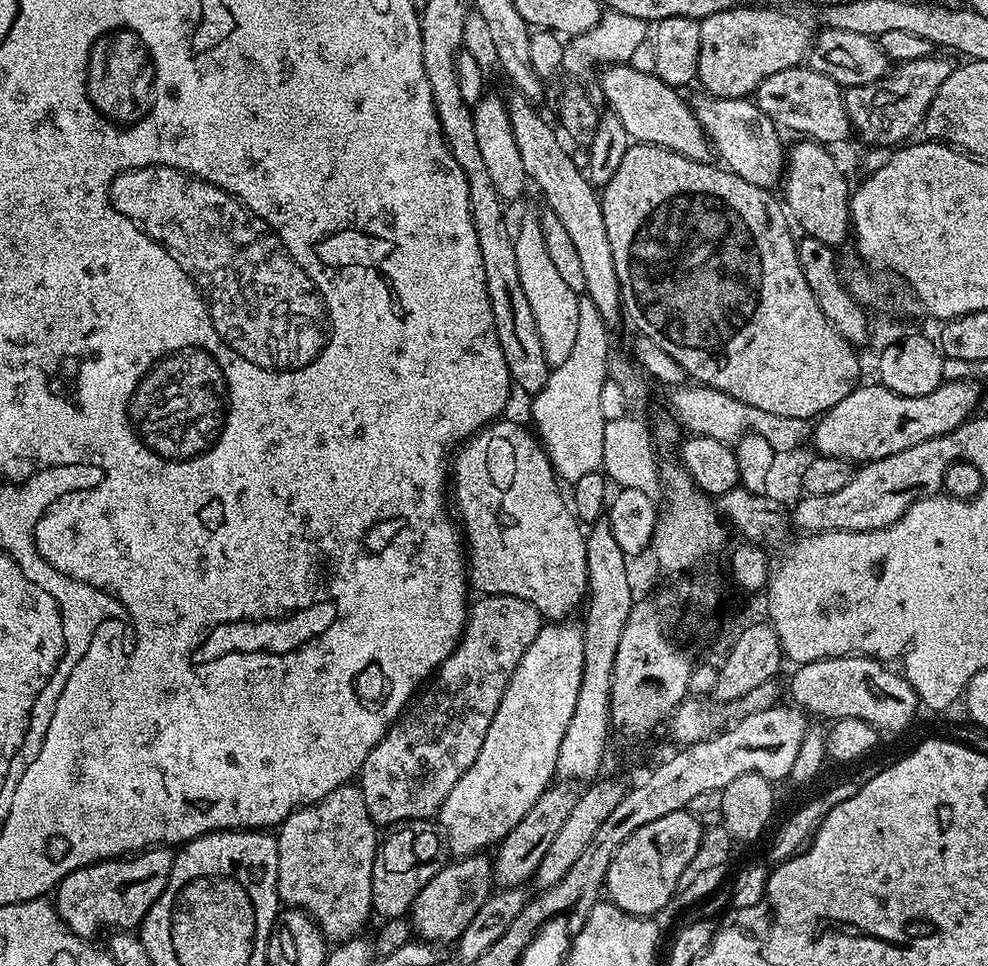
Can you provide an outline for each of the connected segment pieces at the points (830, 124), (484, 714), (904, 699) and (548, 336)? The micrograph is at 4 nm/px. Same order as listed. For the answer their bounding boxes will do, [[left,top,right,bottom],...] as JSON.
[[754,66,854,144],[358,594,542,826],[791,654,918,733],[514,219,581,366]]

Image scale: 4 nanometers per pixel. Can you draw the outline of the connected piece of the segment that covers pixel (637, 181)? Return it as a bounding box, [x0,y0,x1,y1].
[600,142,861,421]

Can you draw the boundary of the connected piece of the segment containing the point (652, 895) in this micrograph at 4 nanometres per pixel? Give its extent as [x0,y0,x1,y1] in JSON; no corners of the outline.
[604,811,706,917]

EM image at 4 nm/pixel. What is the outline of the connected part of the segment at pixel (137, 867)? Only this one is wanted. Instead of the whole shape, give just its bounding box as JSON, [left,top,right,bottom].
[54,846,173,941]

